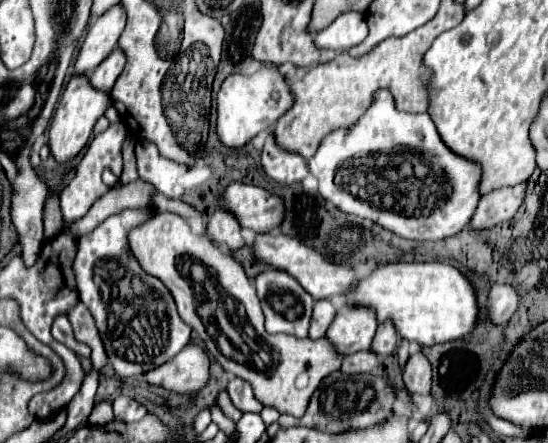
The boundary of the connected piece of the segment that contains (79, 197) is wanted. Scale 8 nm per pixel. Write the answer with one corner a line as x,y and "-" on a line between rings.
119,122
119,124
113,124
109,126
103,134
95,136
93,142
89,144
83,160
79,162
77,166
77,174
75,178
71,180
71,184
67,184
61,192
61,208
65,208
65,222
71,224
71,222
77,222
79,218
83,218
89,208
109,190
103,180
101,180
101,172
105,168
109,170
121,170
123,168
123,154
121,154
121,146
123,146
123,140
125,140
127,132
125,132
125,126

